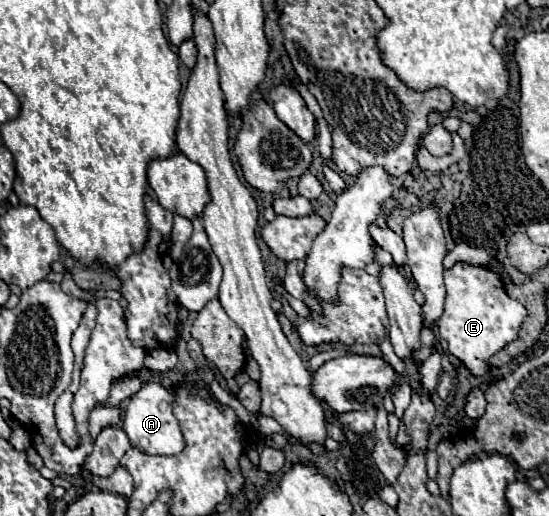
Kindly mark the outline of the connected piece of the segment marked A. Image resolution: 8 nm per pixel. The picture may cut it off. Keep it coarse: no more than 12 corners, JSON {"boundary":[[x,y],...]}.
{"boundary":[[146,383],[124,413],[122,429],[148,455],[186,447],[174,391]]}

